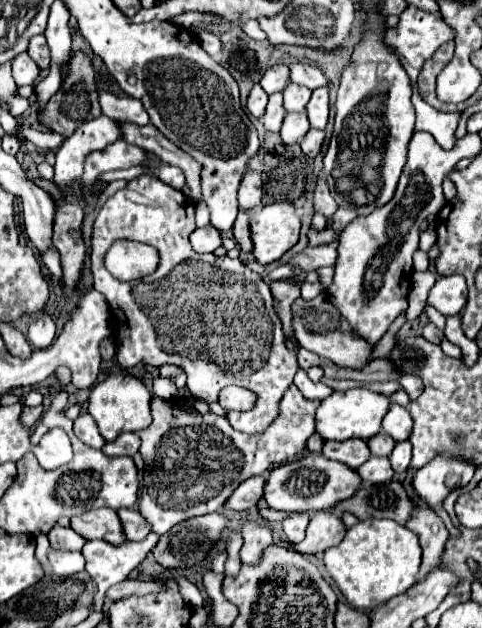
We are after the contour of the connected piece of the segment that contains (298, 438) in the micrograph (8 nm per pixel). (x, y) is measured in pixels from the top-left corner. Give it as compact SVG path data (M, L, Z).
M291 385L281 401L281 417L261 435L245 435L235 431L225 417L215 413L189 415L179 403L153 397L153 423L137 431L141 439L139 453L145 459L139 513L151 525L151 531L163 535L189 517L213 513L225 505L241 481L297 459L307 449L307 439L315 433L315 409L319 403L319 399L305 399Z

